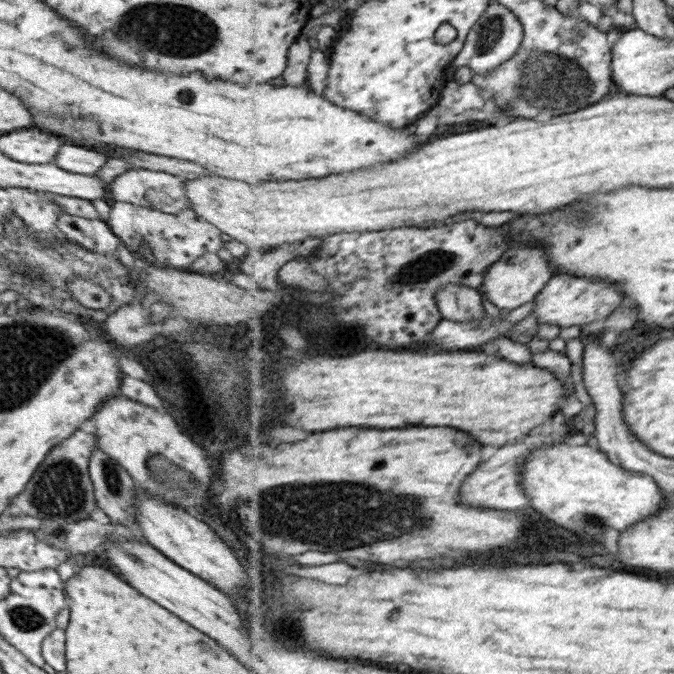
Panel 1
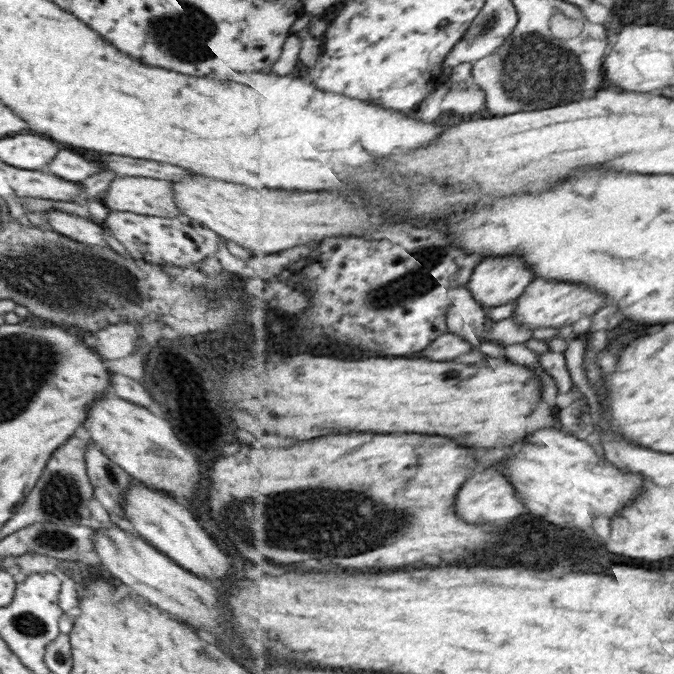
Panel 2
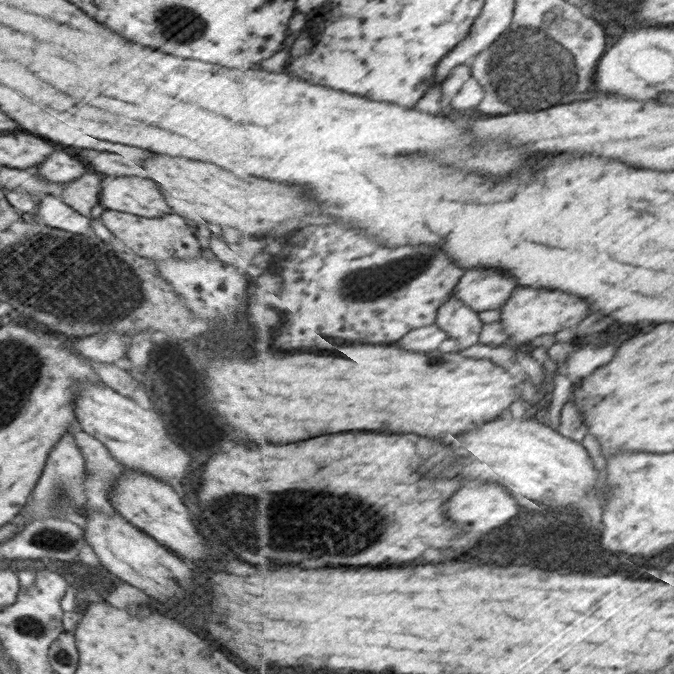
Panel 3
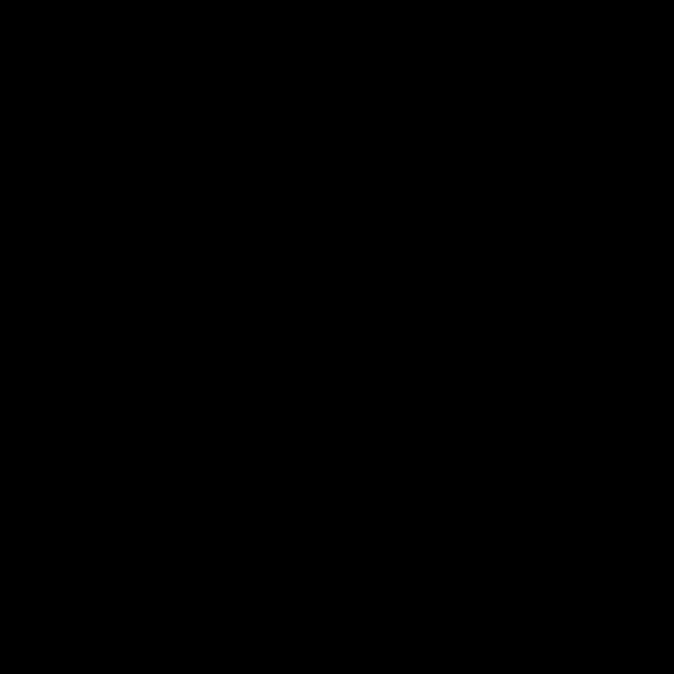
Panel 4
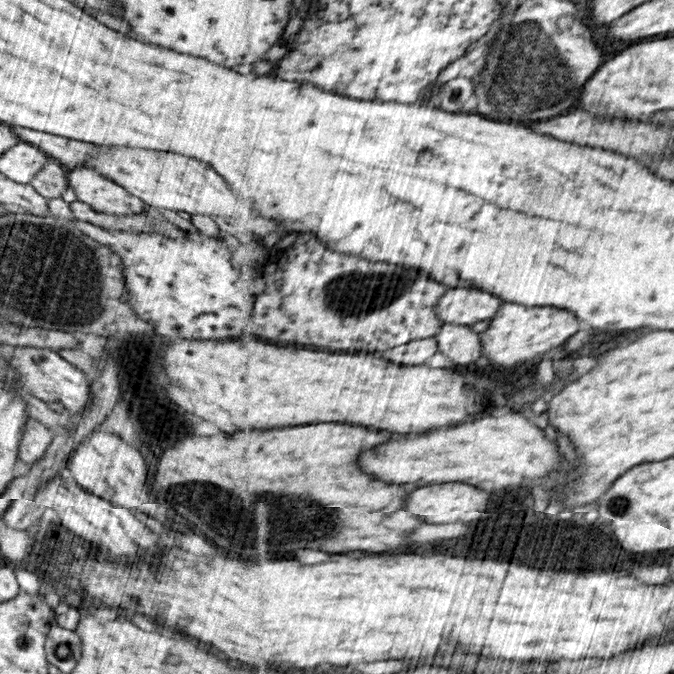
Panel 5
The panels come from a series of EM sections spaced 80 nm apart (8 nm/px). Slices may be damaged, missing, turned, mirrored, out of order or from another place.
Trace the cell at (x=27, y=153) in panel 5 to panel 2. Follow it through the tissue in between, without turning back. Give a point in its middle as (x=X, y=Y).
(x=66, y=166)

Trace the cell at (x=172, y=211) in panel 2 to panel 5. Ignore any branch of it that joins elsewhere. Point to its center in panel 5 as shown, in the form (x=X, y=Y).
(x=90, y=187)

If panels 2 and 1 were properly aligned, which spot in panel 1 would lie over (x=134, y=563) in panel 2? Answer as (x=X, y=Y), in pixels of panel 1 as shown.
(x=129, y=556)

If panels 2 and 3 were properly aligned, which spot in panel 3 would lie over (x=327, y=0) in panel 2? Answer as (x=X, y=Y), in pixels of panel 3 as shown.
(x=323, y=0)

